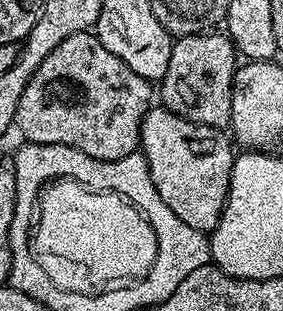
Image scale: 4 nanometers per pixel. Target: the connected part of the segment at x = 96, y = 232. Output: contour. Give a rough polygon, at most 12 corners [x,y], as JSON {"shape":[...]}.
{"shape":[[41,187],[31,245],[72,294],[140,280],[157,255],[126,198]]}

